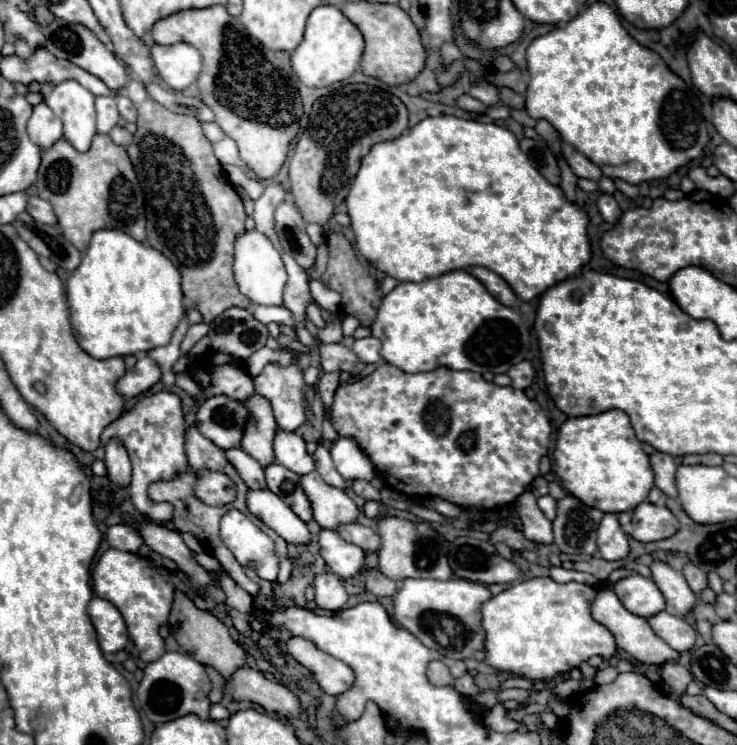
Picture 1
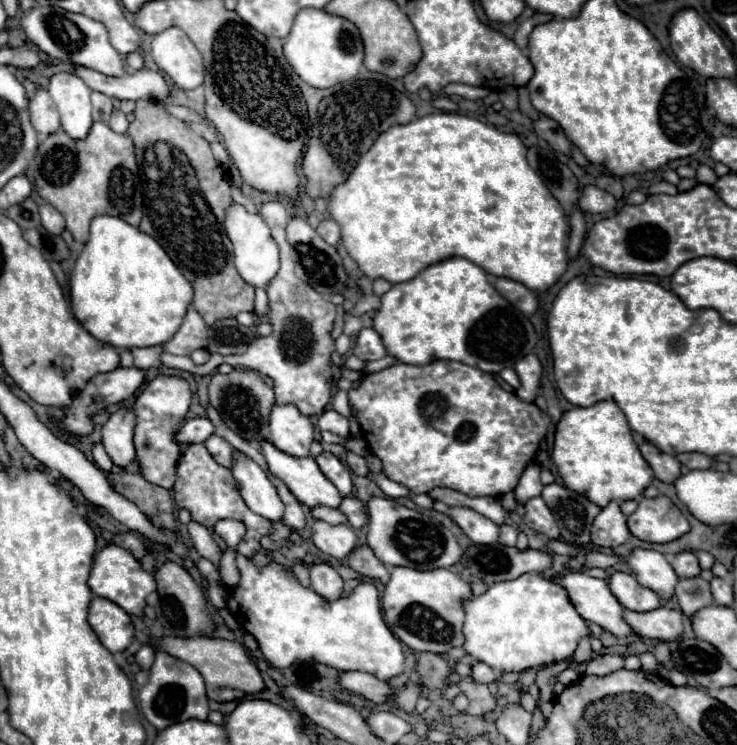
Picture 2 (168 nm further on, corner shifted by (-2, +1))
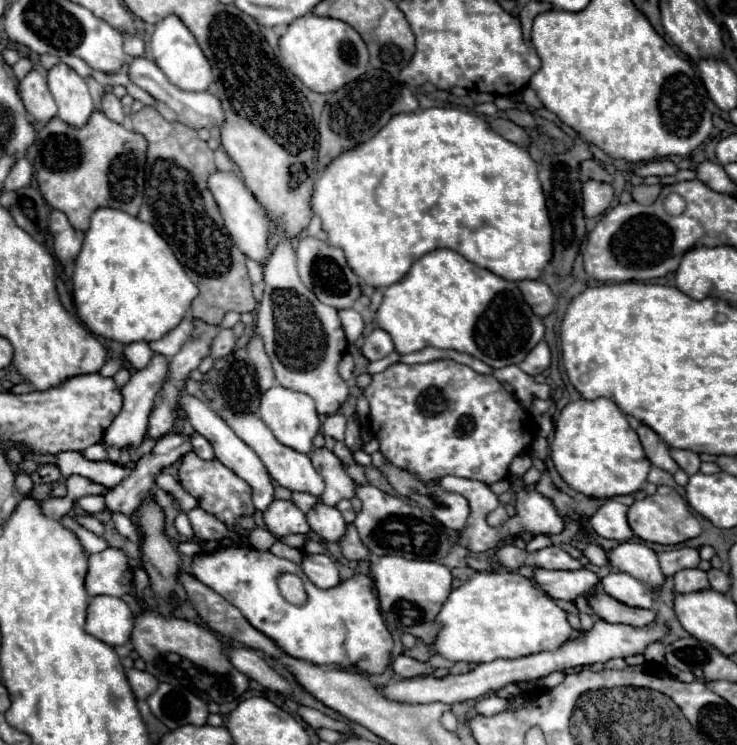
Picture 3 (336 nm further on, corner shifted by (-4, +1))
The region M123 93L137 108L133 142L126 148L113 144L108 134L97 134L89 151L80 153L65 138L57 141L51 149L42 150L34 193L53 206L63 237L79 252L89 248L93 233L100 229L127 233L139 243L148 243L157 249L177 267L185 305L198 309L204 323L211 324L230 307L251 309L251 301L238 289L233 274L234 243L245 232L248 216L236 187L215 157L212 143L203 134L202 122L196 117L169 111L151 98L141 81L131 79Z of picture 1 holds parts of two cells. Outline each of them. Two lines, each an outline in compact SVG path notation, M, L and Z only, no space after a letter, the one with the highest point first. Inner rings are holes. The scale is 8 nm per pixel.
M131 79L123 93L137 108L136 133L126 150L144 194L148 245L177 267L181 274L185 305L198 309L204 323L211 324L230 307L251 309L251 301L238 289L233 274L234 243L245 232L245 219L248 216L236 187L232 186L223 164L215 157L212 143L203 134L202 122L196 117L169 111L151 98L141 81Z
M97 134L89 151L85 153L77 152L77 149L74 149L65 138L57 141L51 149L42 150L38 177L33 189L35 194L45 198L45 201L53 206L58 221L57 226L63 237L79 252L84 253L89 248L93 233L100 229L115 229L117 232L127 233L139 243L147 243L144 194L137 174L135 174L126 147L113 144L108 134Z

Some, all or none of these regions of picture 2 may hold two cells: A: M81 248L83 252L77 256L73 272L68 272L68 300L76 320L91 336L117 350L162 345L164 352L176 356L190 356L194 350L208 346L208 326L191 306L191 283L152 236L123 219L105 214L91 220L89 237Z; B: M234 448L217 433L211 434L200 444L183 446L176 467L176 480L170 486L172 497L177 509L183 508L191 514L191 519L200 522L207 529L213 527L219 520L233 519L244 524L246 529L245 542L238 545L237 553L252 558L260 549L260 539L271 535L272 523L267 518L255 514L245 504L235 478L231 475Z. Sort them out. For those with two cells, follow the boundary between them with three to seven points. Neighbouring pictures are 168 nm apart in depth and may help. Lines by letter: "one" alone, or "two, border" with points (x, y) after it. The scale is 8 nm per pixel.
A: two, border (190, 305), (182, 317), (180, 326), (162, 345)
B: two, border (202, 443), (208, 453), (218, 463), (229, 468)

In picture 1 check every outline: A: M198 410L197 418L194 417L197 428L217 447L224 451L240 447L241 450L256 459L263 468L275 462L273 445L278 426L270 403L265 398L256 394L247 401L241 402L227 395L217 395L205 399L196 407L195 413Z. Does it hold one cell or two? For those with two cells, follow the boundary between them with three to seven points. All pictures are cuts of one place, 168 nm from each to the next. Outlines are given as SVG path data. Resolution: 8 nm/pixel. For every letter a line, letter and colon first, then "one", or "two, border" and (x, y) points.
A: two, border (244, 402), (249, 413), (247, 421), (243, 425), (244, 430), (239, 443), (240, 446)

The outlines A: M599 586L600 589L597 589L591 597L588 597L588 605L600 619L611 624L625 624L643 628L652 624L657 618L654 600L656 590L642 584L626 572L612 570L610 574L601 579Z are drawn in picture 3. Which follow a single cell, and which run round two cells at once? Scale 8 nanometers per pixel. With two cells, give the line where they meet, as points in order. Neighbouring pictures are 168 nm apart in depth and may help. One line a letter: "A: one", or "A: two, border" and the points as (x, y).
A: two, border (600, 589), (622, 603), (634, 607), (654, 608)

